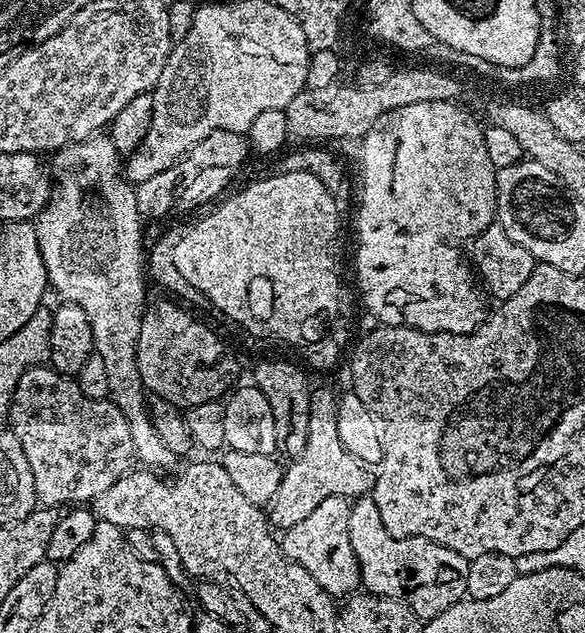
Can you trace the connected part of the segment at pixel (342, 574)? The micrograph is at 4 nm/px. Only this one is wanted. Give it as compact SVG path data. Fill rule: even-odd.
M344 497L324 499L320 507L315 507L305 519L300 519L302 525L285 530L281 534L280 544L283 551L292 560L302 557L302 566L311 573L318 582L321 592L328 598L340 597L346 599L359 588L362 573L358 569L358 559L352 549L352 539L348 535L348 515L351 502Z

